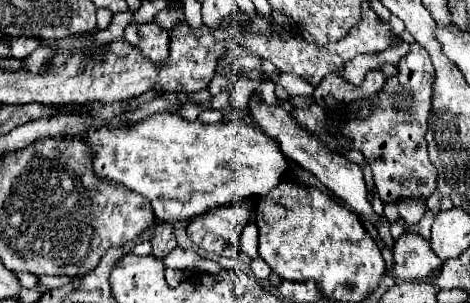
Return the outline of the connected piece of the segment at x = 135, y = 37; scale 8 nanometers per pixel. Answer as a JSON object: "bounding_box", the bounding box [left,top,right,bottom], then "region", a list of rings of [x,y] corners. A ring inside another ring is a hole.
{"bounding_box":[123,24,169,64],"region":[[[129,24],[125,28],[123,40],[135,46],[145,58],[155,64],[163,64],[169,58],[169,32],[159,24]]]}

